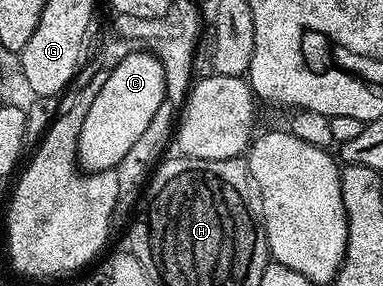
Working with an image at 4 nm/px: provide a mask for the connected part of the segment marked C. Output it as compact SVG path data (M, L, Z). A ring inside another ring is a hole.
M145 49L137 50L131 50L119 64L109 68L104 87L97 94L96 101L89 106L88 115L84 117L78 141L78 165L83 172L96 172L117 167L121 158L128 153L128 149L132 148L151 124L152 117L155 116L161 103L166 101L166 78L160 61Z

